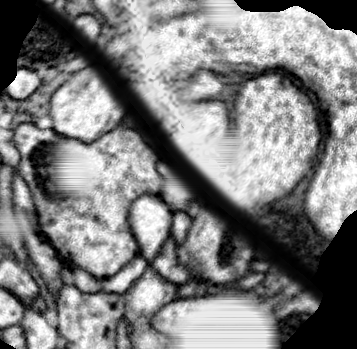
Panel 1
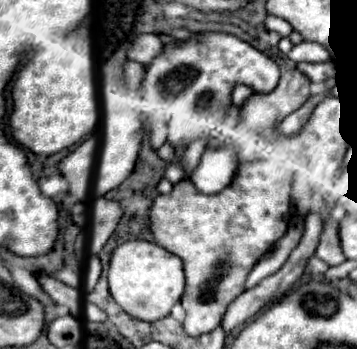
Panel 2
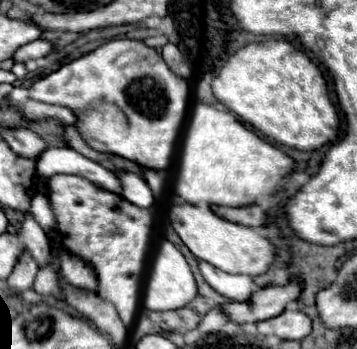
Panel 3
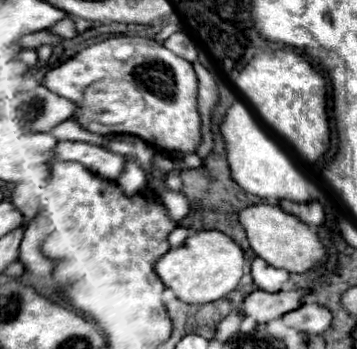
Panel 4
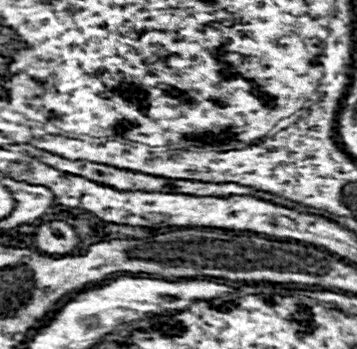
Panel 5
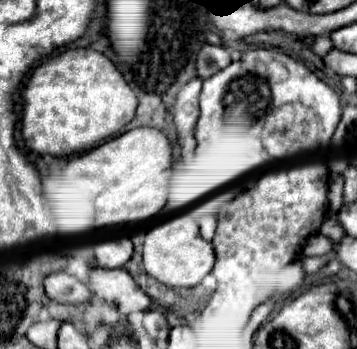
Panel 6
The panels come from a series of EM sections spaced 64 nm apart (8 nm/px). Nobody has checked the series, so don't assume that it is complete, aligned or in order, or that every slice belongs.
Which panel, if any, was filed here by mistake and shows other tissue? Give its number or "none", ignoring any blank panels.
5

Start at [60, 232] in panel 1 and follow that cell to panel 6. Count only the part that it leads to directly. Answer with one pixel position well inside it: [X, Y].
[260, 233]

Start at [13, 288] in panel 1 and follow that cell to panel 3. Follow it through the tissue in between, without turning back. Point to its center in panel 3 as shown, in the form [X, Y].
[23, 278]

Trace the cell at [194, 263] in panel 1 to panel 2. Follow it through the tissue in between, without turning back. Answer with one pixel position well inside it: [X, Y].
[212, 65]

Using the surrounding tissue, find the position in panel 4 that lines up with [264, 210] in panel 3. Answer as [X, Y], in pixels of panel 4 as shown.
[316, 203]

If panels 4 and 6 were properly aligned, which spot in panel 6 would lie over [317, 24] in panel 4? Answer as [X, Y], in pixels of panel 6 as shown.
[45, 23]

